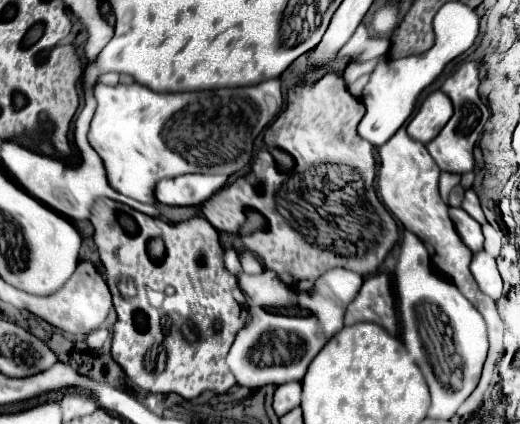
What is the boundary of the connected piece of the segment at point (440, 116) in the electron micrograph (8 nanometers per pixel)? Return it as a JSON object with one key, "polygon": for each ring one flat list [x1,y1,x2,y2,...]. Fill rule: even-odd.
{"polygon":[[436,90,422,102,414,118,408,122,406,130,414,140,428,144,430,140,436,138,438,130,442,130,442,126,450,120,450,114,452,102,446,98,446,94]]}

